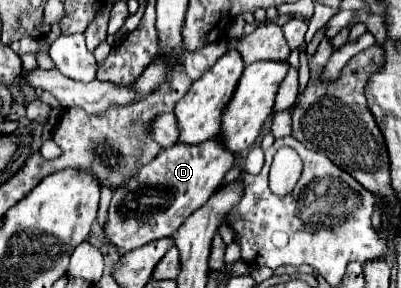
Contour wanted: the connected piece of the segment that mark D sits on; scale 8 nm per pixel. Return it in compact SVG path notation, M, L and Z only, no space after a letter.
M209 138L199 146L175 144L163 148L137 176L113 192L103 242L115 246L119 252L131 252L153 240L173 238L185 218L201 208L219 188L231 166L233 154L217 138Z

